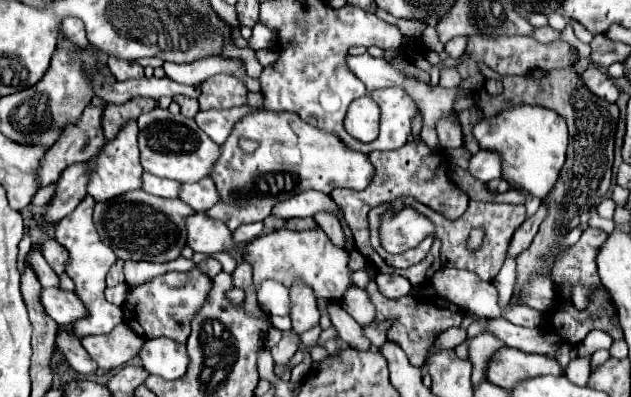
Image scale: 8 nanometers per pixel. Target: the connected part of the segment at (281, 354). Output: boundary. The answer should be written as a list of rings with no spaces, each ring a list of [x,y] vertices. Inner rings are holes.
[[[294,332],[292,336],[282,338],[274,348],[270,348],[270,354],[274,358],[274,364],[276,366],[282,366],[282,374],[280,374],[282,380],[290,380],[290,360],[296,354],[298,344],[300,344],[300,334]]]

